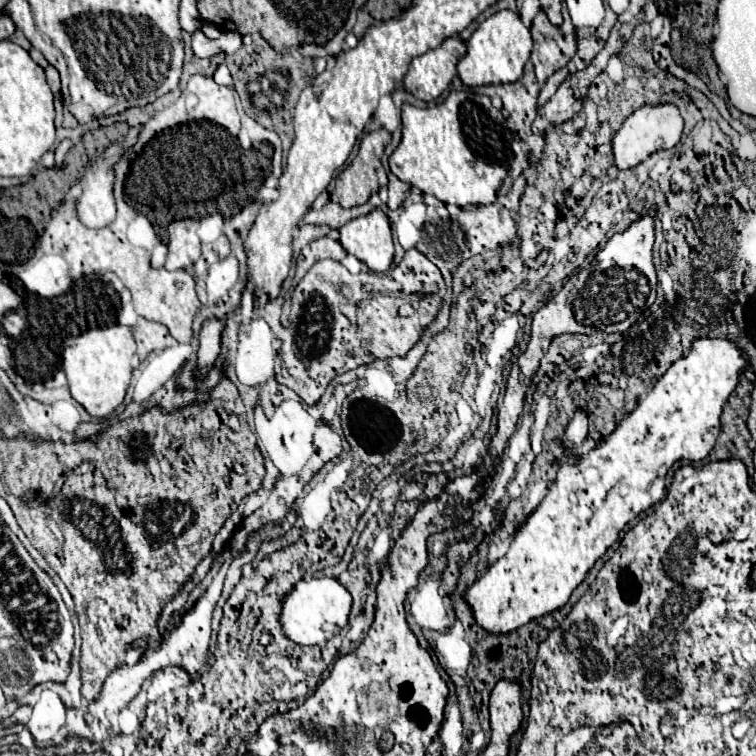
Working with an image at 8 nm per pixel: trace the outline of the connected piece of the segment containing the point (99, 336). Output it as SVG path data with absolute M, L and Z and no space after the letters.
M113 324L107 328L93 328L81 336L65 340L63 370L71 388L71 396L93 416L107 418L125 398L131 370L133 370L135 340L127 326Z

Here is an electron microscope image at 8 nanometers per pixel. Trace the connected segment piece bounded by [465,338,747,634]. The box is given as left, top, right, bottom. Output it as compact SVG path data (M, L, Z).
M721 338L695 340L689 354L677 360L665 372L665 376L655 384L645 402L641 402L639 408L631 412L631 416L621 426L617 426L613 434L607 436L607 440L599 442L593 450L583 456L577 456L575 462L569 464L567 458L575 456L575 450L583 446L587 436L587 414L583 410L577 410L563 434L565 454L561 458L561 470L549 494L543 498L541 506L537 506L537 510L527 518L521 534L511 544L509 552L501 556L467 590L465 598L473 608L475 620L491 634L507 634L533 618L541 618L565 606L573 588L583 582L595 560L601 558L607 548L619 538L623 526L665 496L665 476L669 468L679 460L699 462L709 456L721 430L721 410L729 394L735 390L739 374L745 366L747 358L735 342Z

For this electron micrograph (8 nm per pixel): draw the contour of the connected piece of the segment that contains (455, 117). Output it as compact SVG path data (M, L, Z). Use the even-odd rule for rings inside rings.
M451 90L444 102L429 108L403 104L403 140L389 158L391 172L409 186L445 204L491 204L509 170L509 128L501 110L487 96Z

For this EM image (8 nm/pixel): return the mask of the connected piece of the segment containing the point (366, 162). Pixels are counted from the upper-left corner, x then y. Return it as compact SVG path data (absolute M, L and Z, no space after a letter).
M383 128L369 132L361 140L359 154L335 178L335 198L343 208L365 204L373 192L388 184L388 176L381 163L381 156L389 142L391 142L391 134Z

